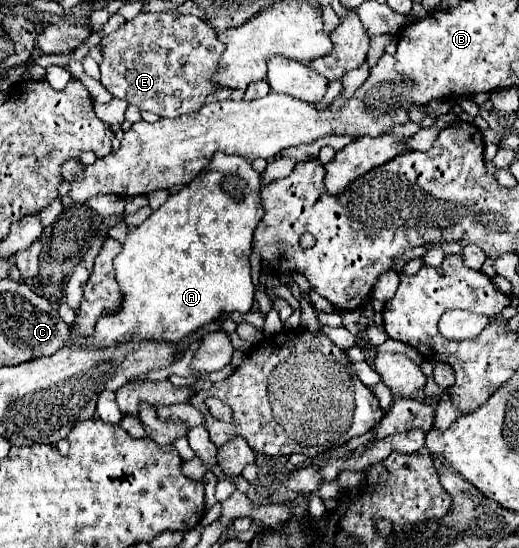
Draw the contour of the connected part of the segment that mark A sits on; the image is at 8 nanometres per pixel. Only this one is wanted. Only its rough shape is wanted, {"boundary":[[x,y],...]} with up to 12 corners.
{"boundary":[[217,152],[133,228],[121,308],[67,346],[249,312],[259,174]]}

